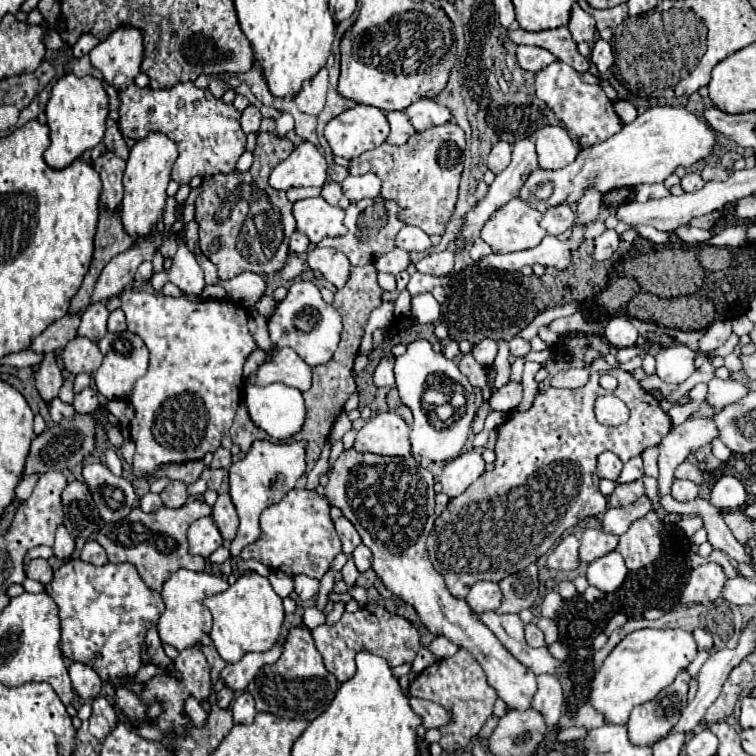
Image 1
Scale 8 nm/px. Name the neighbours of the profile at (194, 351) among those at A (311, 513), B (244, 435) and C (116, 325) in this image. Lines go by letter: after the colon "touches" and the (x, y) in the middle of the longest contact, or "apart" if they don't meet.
A: apart
B: touches (233, 418)
C: touches (125, 317)

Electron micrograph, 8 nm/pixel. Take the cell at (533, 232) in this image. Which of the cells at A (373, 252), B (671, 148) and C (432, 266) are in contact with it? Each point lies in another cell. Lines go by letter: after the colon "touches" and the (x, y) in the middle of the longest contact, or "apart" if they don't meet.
A: apart
B: touches (530, 205)
C: apart

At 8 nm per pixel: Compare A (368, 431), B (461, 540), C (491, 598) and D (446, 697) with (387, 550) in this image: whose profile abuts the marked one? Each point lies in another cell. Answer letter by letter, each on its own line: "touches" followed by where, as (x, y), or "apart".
A: touches (380, 454)
B: touches (435, 568)
C: touches (469, 606)
D: touches (482, 668)

